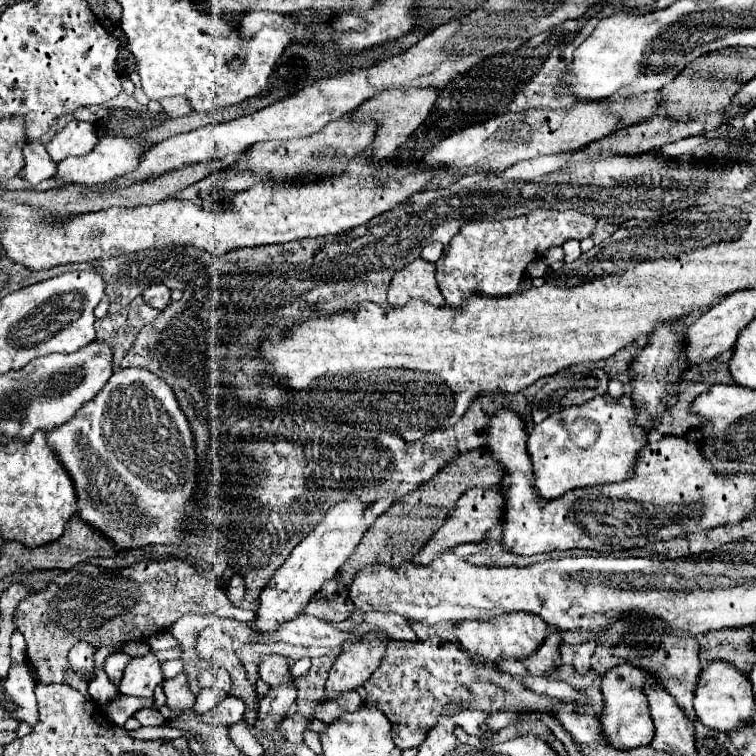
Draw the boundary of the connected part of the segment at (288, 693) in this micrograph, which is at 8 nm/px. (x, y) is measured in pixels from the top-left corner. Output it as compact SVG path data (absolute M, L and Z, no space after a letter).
M289 675L287 683L273 687L259 703L259 717L261 717L259 727L265 731L275 729L295 699L297 699L297 685L295 685L295 677Z

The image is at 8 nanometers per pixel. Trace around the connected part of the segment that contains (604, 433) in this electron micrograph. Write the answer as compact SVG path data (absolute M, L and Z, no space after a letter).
M601 395L585 405L561 409L529 433L527 453L533 463L535 487L543 499L551 501L577 487L625 481L633 475L637 451L645 443L647 433L635 423L635 407L629 395L619 399Z

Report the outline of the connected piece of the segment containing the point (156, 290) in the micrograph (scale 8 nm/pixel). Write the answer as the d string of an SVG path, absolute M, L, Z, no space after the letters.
M151 285L143 291L143 299L157 309L165 309L169 299L171 299L171 289L167 289L167 285Z

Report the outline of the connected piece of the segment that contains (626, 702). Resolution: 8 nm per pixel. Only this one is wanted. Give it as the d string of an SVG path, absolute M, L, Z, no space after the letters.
M627 663L617 665L603 675L601 691L603 691L605 707L603 707L603 713L601 713L601 725L603 725L603 735L617 749L637 749L637 747L649 745L651 739L653 739L655 727L653 727L653 721L651 721L651 715L649 715L647 699L641 691L647 681L655 681L655 679L645 669L633 667L633 665L627 665Z

